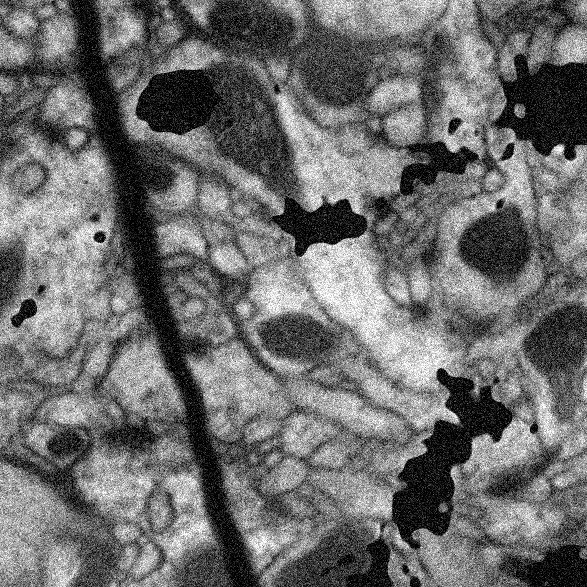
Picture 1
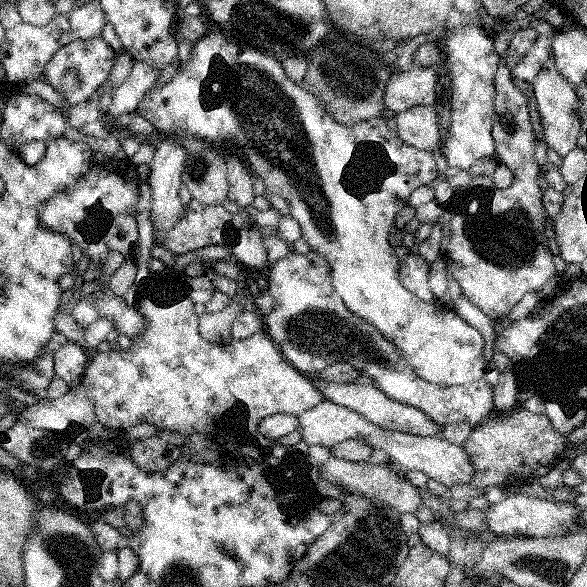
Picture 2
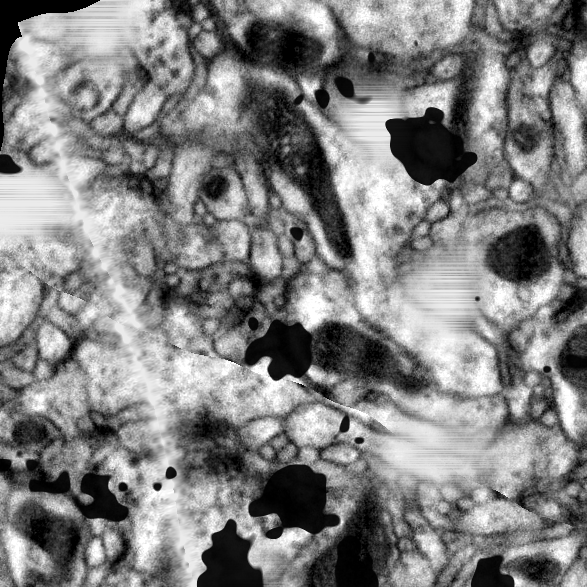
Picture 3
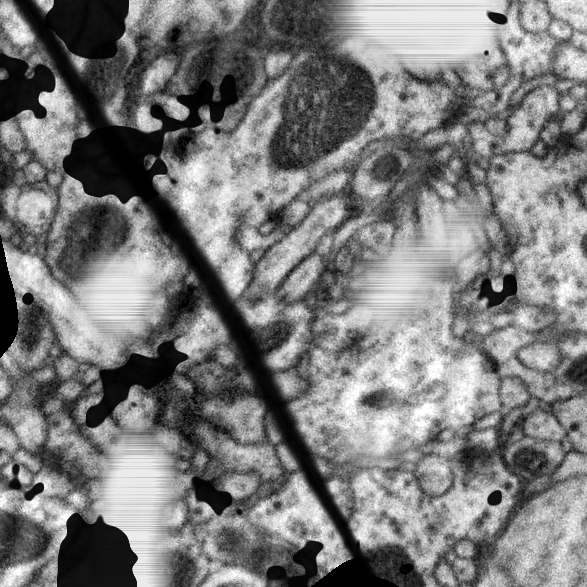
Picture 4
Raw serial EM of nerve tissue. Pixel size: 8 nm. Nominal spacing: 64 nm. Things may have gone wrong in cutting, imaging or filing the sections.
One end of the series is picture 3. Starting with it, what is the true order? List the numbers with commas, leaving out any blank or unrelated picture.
3, 2, 1, 4

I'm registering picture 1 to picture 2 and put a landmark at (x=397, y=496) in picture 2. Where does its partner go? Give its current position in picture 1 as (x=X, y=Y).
(x=370, y=504)

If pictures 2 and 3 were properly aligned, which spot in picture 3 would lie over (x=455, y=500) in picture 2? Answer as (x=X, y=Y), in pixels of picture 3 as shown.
(x=445, y=502)

